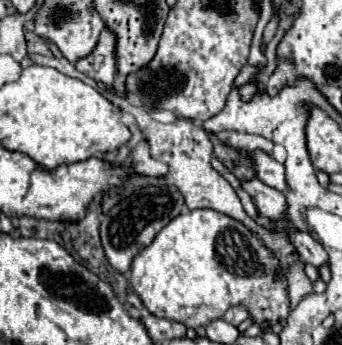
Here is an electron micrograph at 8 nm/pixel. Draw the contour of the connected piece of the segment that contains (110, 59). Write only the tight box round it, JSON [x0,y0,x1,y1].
[76,29,116,85]

